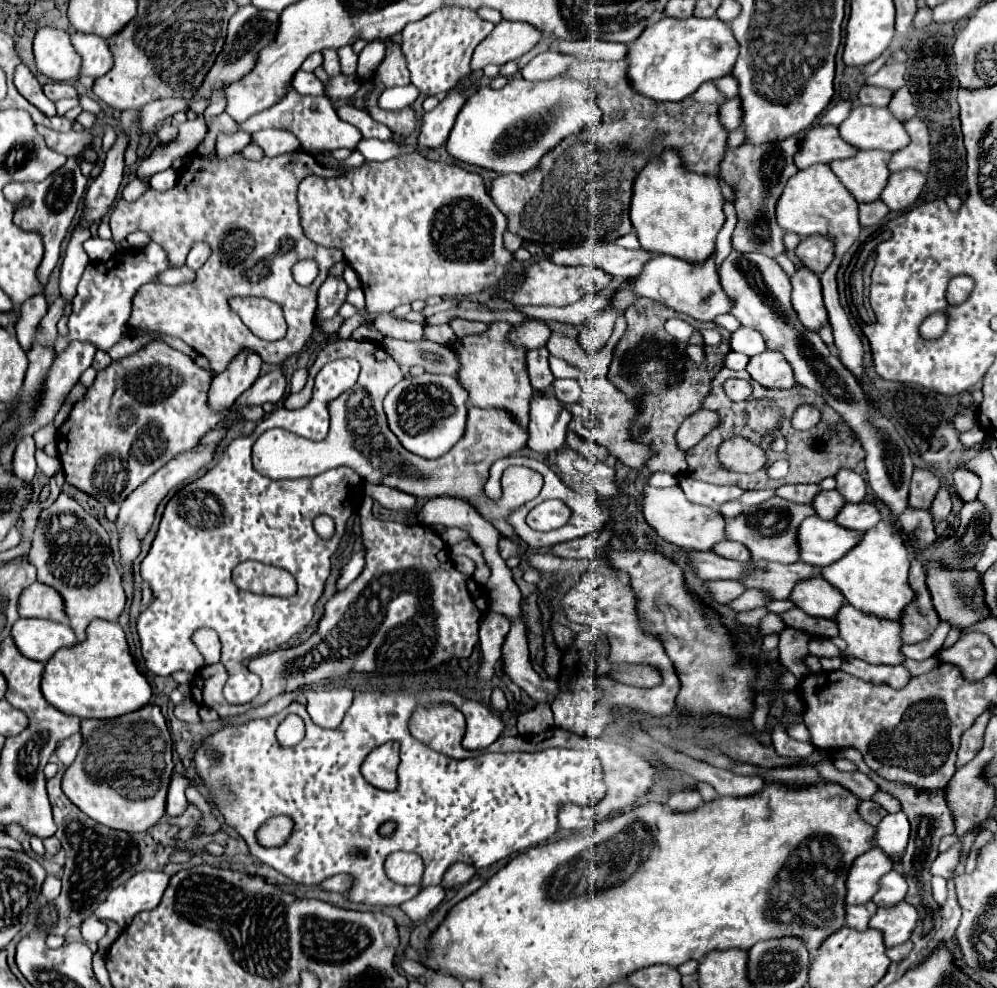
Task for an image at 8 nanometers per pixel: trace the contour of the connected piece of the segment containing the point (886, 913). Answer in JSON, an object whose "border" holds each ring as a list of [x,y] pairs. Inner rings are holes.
{"border":[[[901,901],[897,907],[877,909],[877,913],[869,921],[869,927],[879,929],[883,933],[887,947],[895,947],[911,937],[915,923],[917,923],[915,907]]]}

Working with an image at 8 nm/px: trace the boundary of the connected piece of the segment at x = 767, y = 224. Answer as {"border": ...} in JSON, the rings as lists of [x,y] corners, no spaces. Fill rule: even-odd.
{"border":[[[789,137],[779,143],[763,143],[751,145],[743,143],[735,149],[727,149],[725,159],[721,163],[719,181],[725,181],[735,191],[735,209],[737,209],[737,227],[733,231],[733,249],[741,253],[763,253],[769,257],[777,257],[785,251],[783,237],[785,231],[775,221],[775,203],[785,187],[785,183],[799,171],[793,163],[793,155],[799,149],[799,137]]]}

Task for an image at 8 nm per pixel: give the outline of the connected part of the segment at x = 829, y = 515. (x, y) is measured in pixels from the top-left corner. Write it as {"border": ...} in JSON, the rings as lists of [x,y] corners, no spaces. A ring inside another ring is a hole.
{"border":[[[833,489],[833,491],[821,491],[815,497],[813,507],[821,519],[835,519],[835,515],[841,511],[845,503],[847,501],[843,499],[843,495],[837,489]]]}

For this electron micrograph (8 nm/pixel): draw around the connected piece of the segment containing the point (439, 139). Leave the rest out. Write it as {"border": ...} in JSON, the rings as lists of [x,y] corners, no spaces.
{"border":[[[459,83],[457,89],[453,89],[453,93],[449,93],[433,111],[423,115],[421,133],[417,137],[419,147],[439,149],[447,141],[447,135],[455,123],[455,117],[465,103],[465,95],[461,89],[463,89],[463,83]]]}

